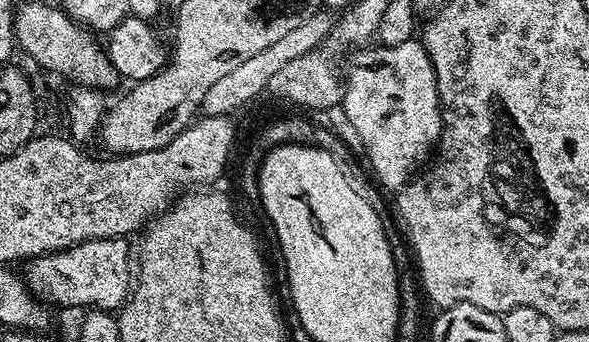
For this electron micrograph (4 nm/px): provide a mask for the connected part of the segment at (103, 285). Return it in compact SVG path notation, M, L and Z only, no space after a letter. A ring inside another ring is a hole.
M109 237L108 239L92 239L91 241L85 241L79 245L73 245L67 249L62 249L58 253L45 253L39 257L29 258L25 262L24 268L26 268L26 273L24 272L24 280L30 292L38 298L39 301L45 303L47 306L55 307L54 305L63 305L66 309L78 309L81 305L90 305L91 310L94 311L118 311L121 310L122 306L126 304L131 292L132 292L132 249L128 246L127 238L124 237Z

